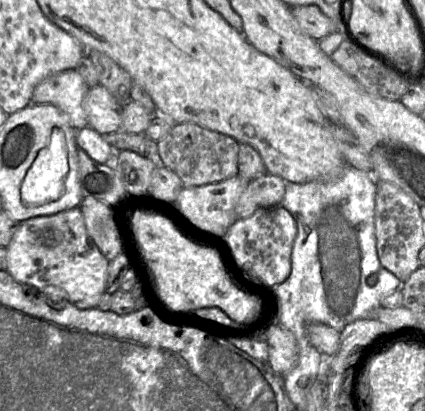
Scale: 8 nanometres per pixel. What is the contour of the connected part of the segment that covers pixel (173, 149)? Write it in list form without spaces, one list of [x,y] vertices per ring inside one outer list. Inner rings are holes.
[[[178,123],[157,144],[160,164],[176,173],[184,187],[216,183],[238,175],[240,143],[231,136],[194,123]]]

